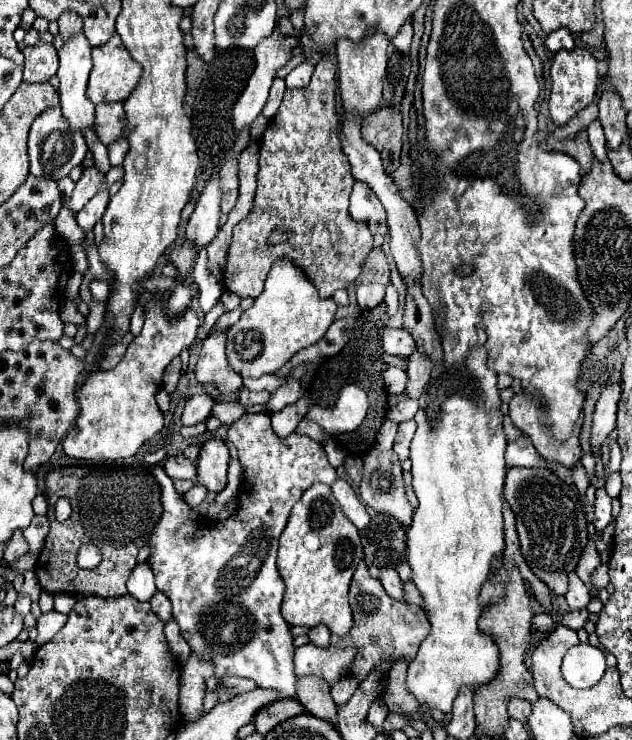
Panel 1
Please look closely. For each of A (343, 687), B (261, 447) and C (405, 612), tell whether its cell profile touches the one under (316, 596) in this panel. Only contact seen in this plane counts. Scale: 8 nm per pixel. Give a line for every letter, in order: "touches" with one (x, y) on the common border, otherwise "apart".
A: apart
B: touches (278, 546)
C: touches (349, 603)

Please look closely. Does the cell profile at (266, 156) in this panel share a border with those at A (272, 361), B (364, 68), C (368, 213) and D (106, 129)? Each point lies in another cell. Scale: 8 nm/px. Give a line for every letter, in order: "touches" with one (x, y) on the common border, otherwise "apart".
A: touches (298, 267)
B: touches (336, 80)
C: touches (350, 214)
D: apart

